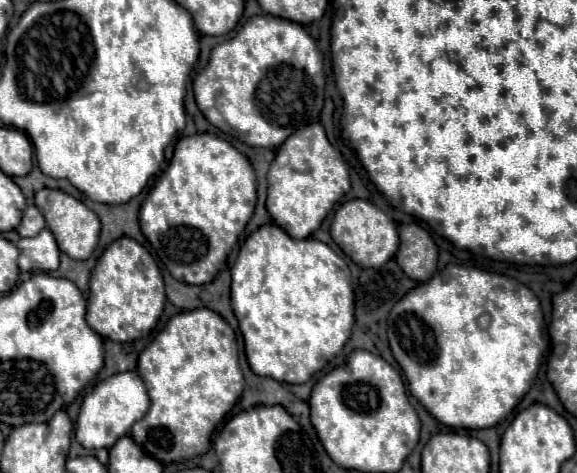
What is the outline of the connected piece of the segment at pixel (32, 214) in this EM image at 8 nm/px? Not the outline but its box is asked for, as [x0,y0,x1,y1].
[17,206,45,238]

